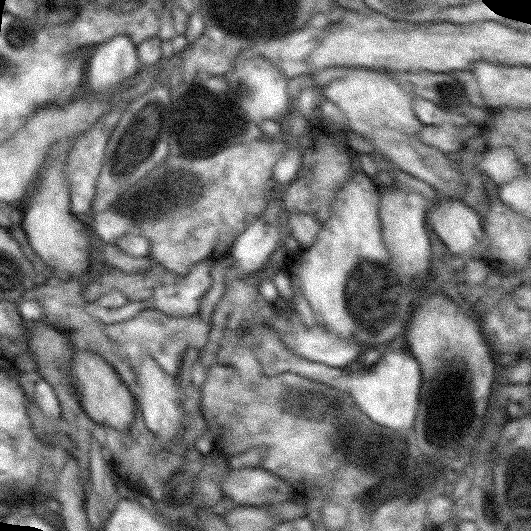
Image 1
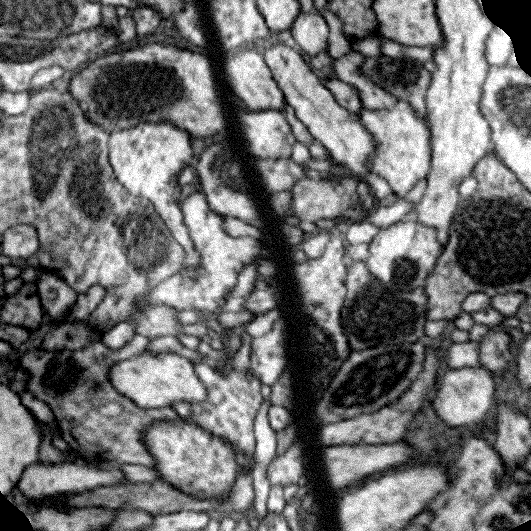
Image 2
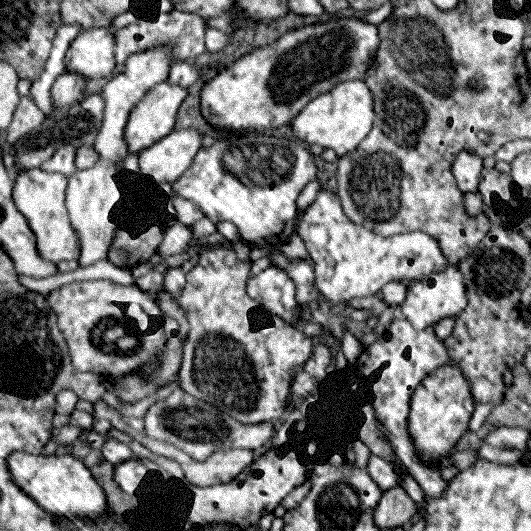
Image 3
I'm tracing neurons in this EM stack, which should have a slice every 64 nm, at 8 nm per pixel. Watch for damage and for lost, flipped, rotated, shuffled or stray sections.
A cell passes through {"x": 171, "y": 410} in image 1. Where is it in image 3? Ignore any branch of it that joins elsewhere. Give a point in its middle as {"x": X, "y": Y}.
{"x": 441, "y": 294}

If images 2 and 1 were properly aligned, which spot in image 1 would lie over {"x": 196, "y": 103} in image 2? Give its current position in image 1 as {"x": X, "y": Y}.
{"x": 435, "y": 335}

